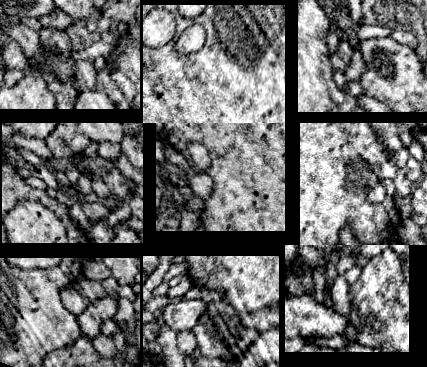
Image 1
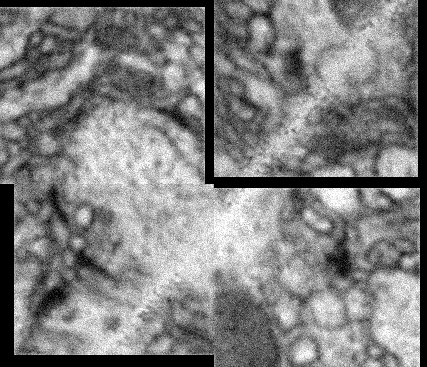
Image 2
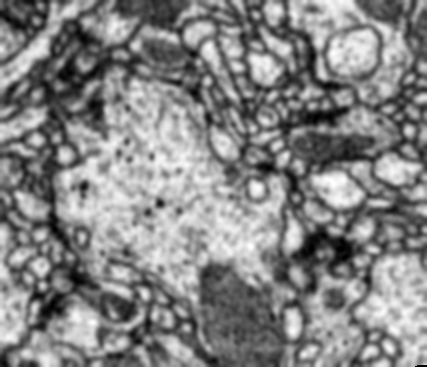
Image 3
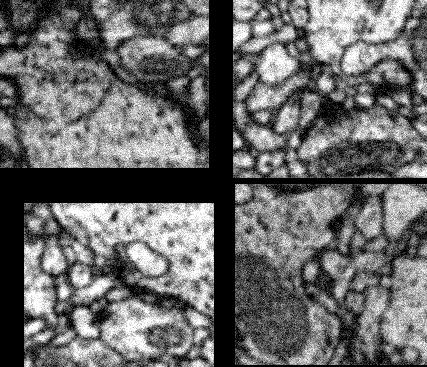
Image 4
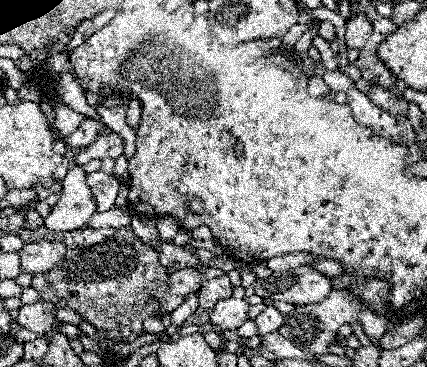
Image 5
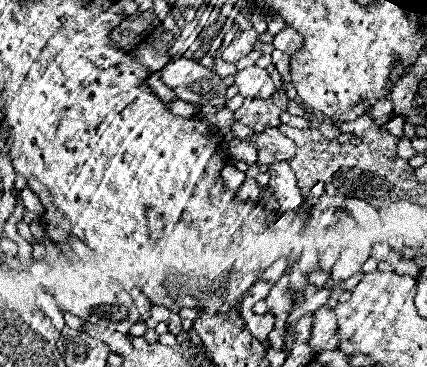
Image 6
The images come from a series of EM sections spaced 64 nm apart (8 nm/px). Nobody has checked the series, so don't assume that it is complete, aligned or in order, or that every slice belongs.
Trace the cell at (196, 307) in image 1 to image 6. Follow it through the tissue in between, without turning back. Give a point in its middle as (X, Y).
(240, 48)

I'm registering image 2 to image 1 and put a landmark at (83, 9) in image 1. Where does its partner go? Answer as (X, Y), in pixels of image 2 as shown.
(394, 283)

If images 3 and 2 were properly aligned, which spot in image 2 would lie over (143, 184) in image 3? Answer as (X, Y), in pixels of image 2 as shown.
(147, 195)

